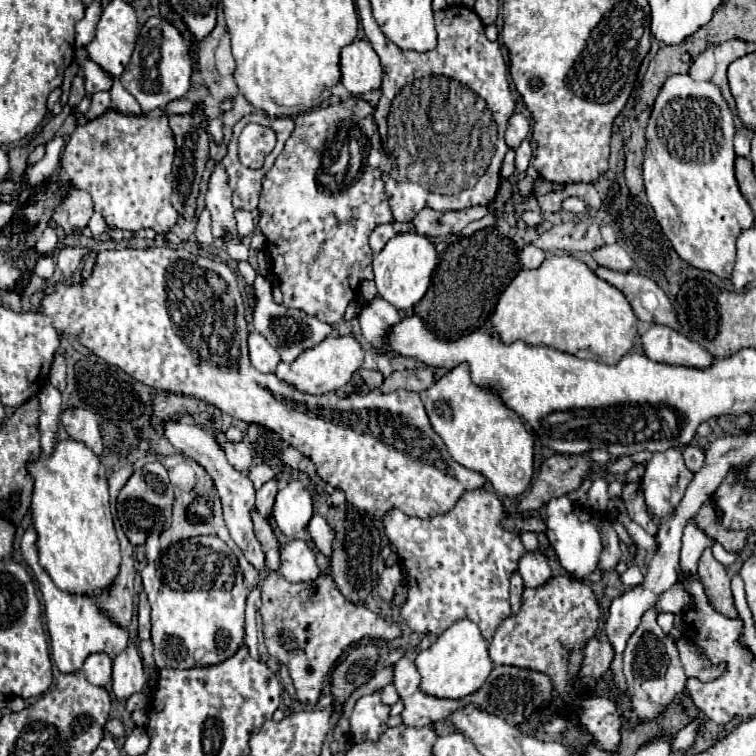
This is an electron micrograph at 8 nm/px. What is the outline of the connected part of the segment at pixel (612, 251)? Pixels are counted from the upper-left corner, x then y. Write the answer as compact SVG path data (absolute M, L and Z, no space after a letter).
M610 244L610 246L602 246L600 250L596 250L594 260L610 270L618 270L618 272L632 272L634 270L634 260L632 256L620 246L620 244Z

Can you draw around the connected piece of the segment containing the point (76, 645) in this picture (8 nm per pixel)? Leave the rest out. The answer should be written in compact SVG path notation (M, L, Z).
M28 528L24 532L20 550L22 550L22 558L30 566L32 574L40 586L42 598L44 598L44 614L46 614L46 626L48 626L48 634L50 634L52 660L58 666L58 670L62 674L74 674L82 668L84 660L94 652L104 652L110 658L118 656L128 646L128 630L124 626L120 626L118 622L114 622L106 612L102 612L96 606L94 596L70 594L70 592L58 590L54 586L54 582L50 580L50 576L38 564L38 550L36 550L34 538L36 538L36 532L32 528Z

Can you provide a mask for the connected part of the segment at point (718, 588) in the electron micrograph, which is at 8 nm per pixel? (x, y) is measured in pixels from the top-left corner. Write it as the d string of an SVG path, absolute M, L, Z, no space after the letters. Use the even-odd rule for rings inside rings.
M710 548L704 550L700 564L698 564L698 574L702 578L706 596L712 604L712 608L720 614L724 614L726 618L740 618L736 606L734 606L734 598L730 592L730 578L726 576L726 568L712 556Z

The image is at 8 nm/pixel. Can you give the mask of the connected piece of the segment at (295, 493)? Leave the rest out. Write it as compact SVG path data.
M288 482L276 494L276 504L272 518L276 520L280 532L294 538L302 532L314 514L314 500L302 482Z

